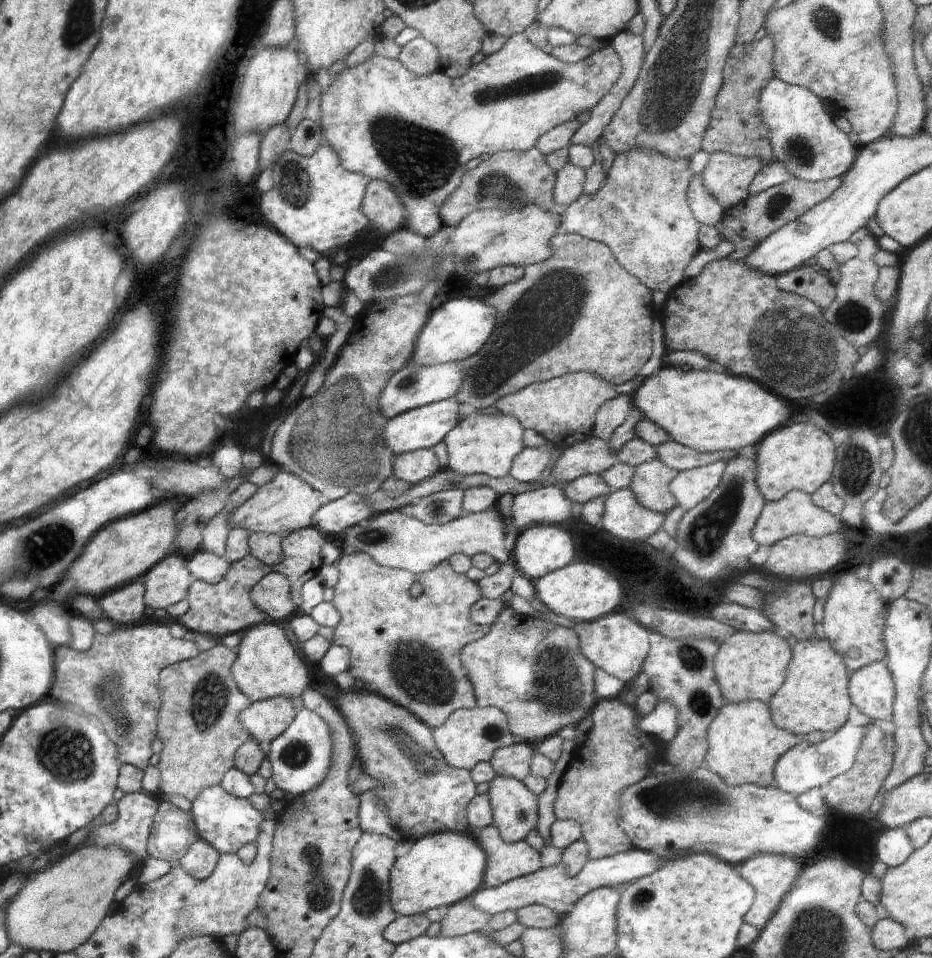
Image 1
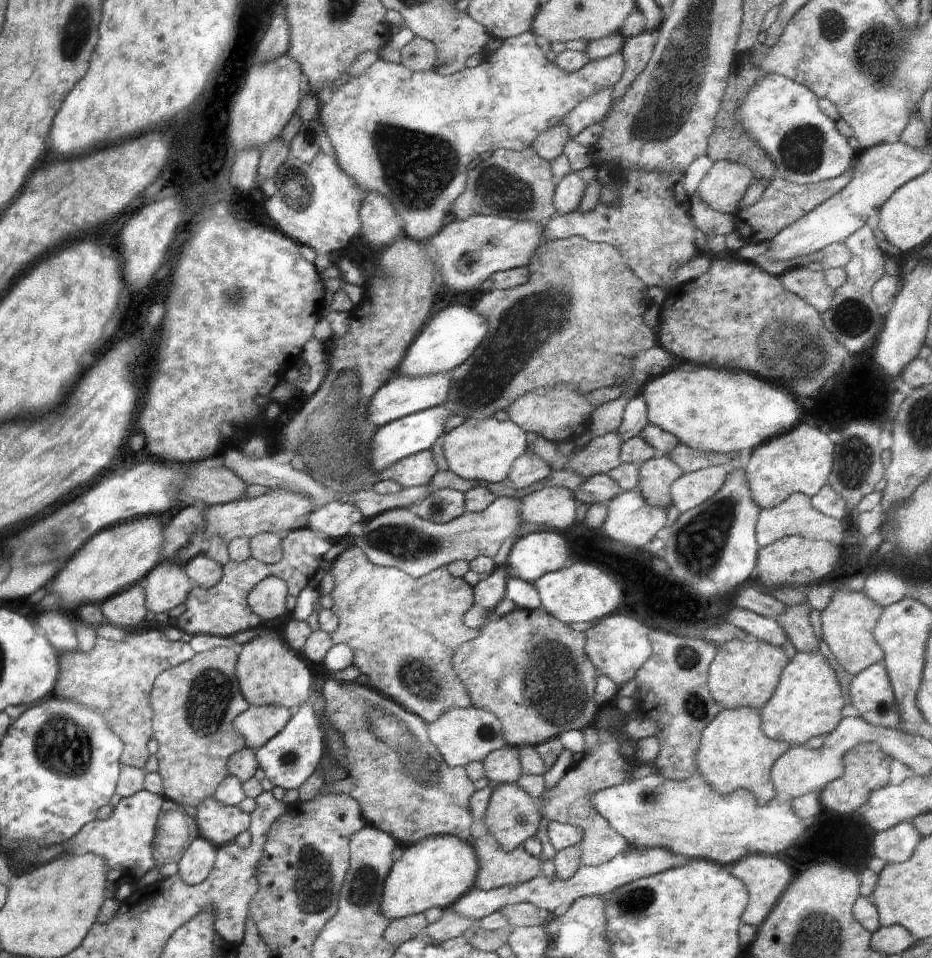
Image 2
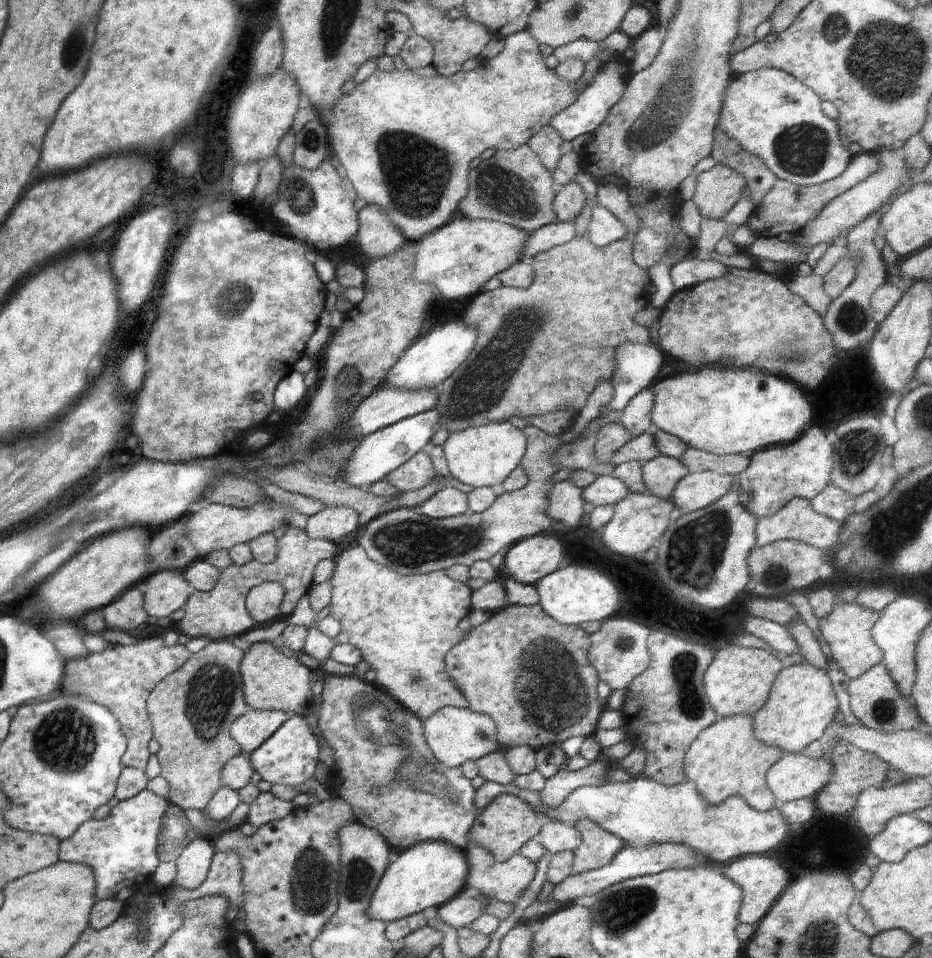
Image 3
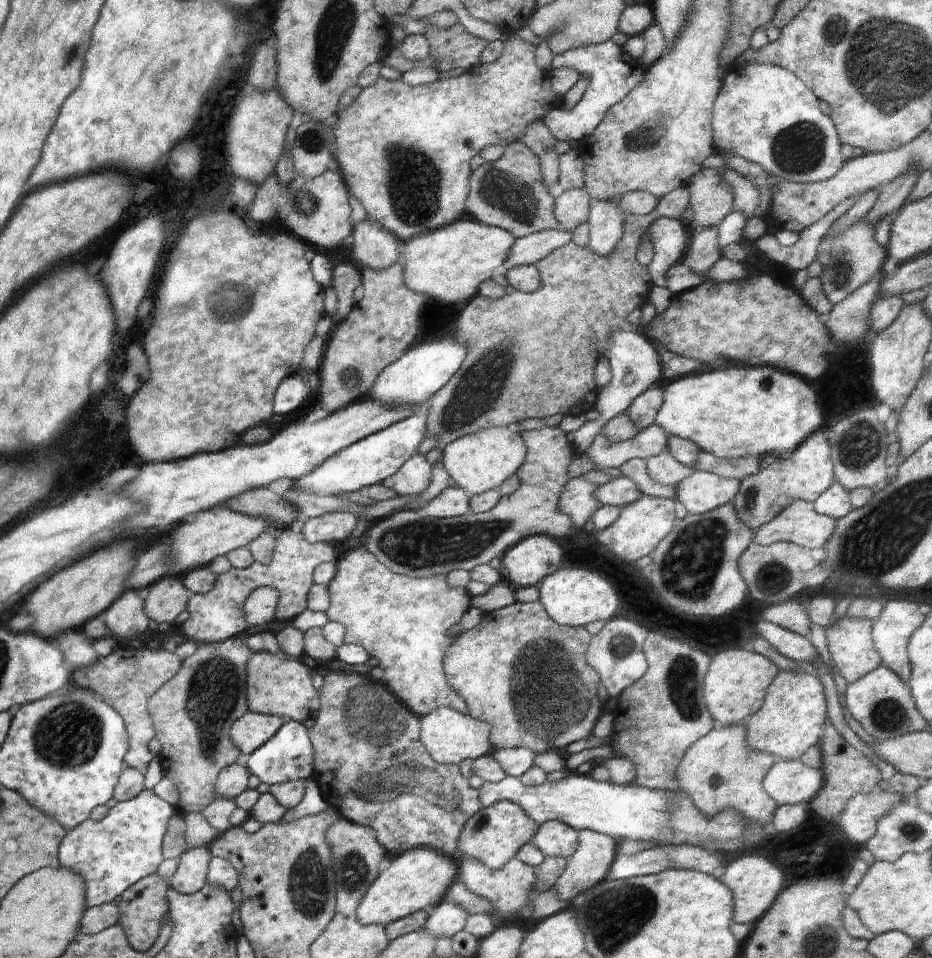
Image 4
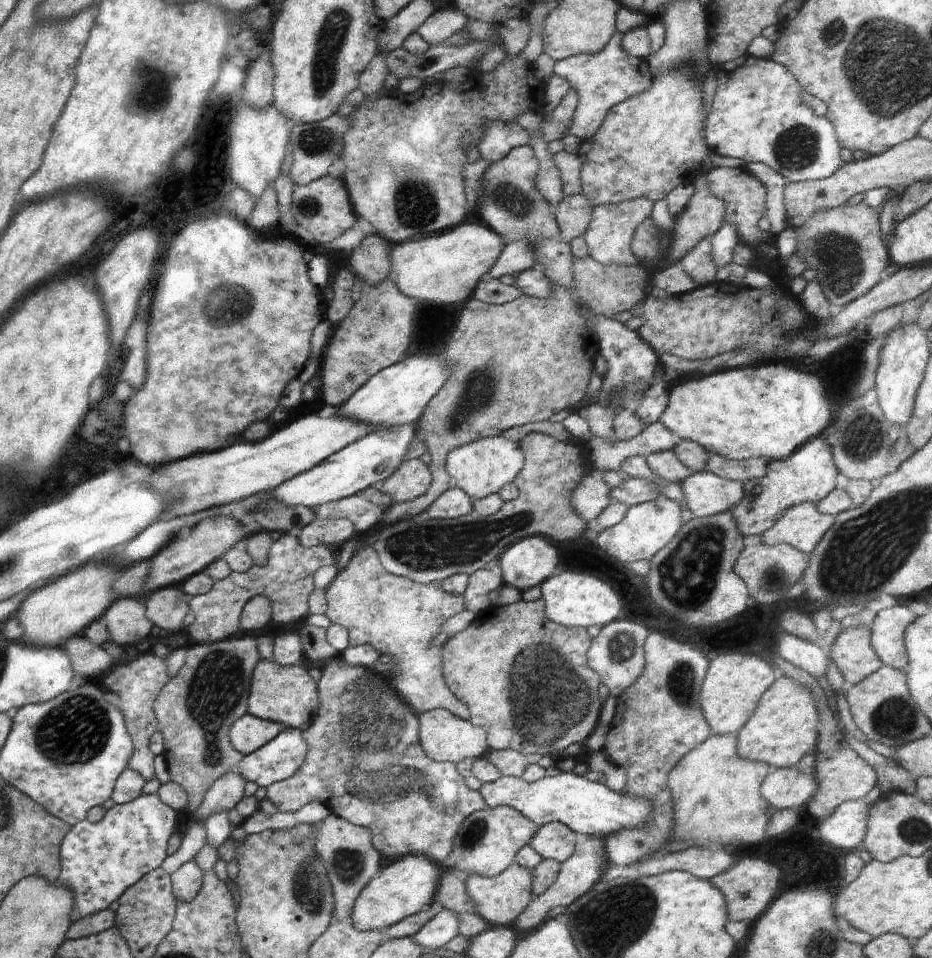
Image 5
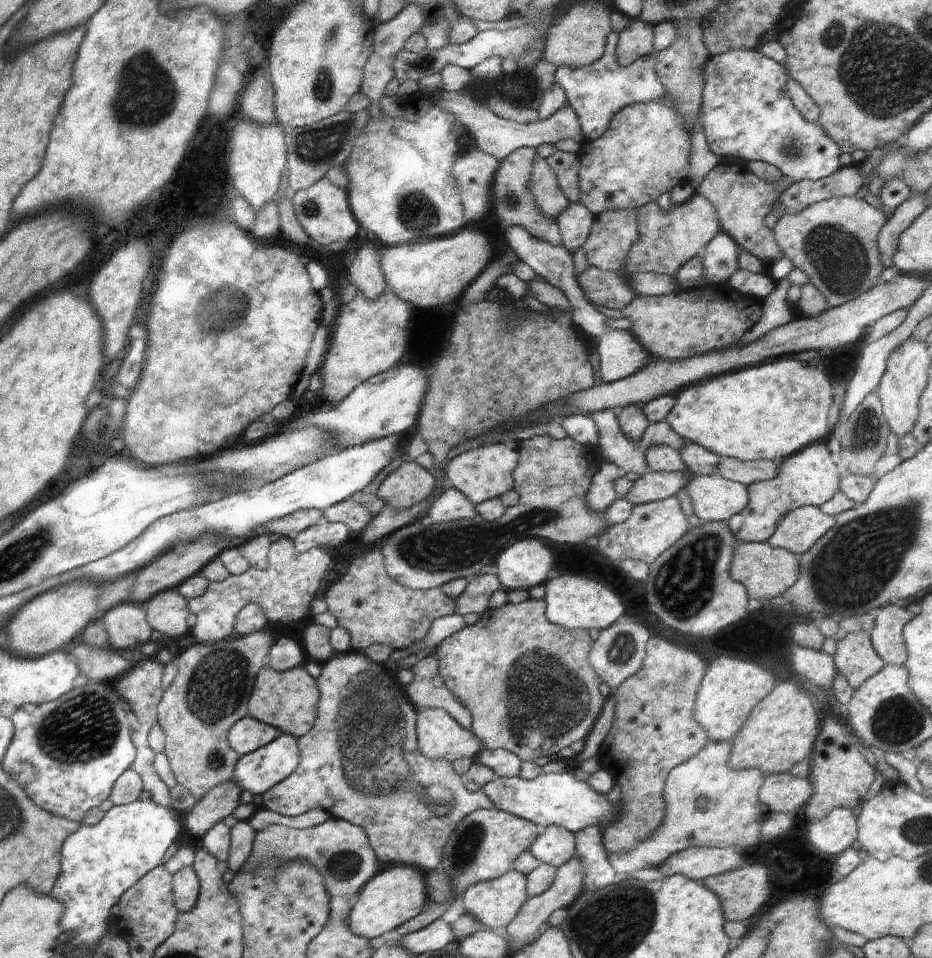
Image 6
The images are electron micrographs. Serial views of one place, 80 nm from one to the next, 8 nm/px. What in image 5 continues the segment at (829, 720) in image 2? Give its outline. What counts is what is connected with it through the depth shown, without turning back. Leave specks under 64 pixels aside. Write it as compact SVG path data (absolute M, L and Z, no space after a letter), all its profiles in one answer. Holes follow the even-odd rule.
M782 675L763 692L755 714L736 732L741 759L768 763L772 769L791 767L818 744L819 714L809 688L787 675Z

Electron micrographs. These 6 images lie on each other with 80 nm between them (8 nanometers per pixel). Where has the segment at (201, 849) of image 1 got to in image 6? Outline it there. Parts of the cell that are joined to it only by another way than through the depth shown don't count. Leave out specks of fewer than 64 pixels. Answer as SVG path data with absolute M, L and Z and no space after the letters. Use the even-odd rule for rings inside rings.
M186 867L173 874L173 899L178 912L191 911L199 900L202 884L193 867Z

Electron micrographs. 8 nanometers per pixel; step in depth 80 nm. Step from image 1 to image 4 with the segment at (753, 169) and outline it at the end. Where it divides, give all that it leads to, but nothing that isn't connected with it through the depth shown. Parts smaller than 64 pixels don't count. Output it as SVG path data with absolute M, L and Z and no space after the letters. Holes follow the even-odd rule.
M704 167L699 174L696 174L696 176L690 180L690 183L688 184L690 190L689 206L694 211L695 218L691 223L693 229L686 228L689 235L691 235L691 232L698 226L709 227L718 224L726 215L734 210L733 192L723 181L721 170L722 168L709 169Z

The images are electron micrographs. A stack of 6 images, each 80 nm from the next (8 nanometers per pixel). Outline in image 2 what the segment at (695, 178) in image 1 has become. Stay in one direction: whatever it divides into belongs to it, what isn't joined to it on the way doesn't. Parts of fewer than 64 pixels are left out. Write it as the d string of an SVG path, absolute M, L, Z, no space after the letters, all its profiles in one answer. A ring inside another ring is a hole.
M696 192L692 195L692 216L695 216L696 228L700 228L705 235L723 234L726 236L735 230L731 214L714 210Z

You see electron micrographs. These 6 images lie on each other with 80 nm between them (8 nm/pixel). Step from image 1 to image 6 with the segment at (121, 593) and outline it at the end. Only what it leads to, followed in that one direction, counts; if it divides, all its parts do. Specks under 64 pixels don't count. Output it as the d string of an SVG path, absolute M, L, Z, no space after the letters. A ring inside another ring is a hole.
M134 602L117 604L103 613L102 617L110 648L132 651L150 641L152 627L147 620L147 614Z

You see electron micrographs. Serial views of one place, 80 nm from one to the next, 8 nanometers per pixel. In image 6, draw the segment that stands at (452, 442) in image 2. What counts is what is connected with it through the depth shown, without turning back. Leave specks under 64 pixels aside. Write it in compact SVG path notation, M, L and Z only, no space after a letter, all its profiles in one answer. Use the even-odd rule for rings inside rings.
M508 443L487 444L458 454L445 467L445 476L452 489L459 490L472 501L482 504L486 500L500 496L514 487L514 470L519 464L520 456L515 445Z

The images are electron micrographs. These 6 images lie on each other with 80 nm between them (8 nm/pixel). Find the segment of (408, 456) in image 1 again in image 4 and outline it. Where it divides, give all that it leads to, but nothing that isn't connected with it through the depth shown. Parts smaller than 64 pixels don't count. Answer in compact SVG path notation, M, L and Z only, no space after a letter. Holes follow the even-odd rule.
M423 454L414 455L398 471L382 484L394 489L398 495L420 495L430 486L432 466Z

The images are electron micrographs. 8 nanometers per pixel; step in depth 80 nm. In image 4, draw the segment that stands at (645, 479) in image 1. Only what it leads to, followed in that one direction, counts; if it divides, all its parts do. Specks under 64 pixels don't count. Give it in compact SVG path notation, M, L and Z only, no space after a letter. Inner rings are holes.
M668 450L644 460L647 464L649 477L667 487L677 487L687 479L695 469L682 464L671 455Z

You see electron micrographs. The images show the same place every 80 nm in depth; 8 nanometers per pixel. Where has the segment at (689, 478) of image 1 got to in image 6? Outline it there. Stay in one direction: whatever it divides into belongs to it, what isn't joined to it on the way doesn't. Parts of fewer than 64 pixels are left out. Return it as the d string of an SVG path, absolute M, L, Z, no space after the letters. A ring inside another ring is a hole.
M718 474L714 475L692 475L685 484L685 490L692 500L694 514L700 518L702 523L707 522L727 522L737 512L746 508L750 496L747 485L737 483Z

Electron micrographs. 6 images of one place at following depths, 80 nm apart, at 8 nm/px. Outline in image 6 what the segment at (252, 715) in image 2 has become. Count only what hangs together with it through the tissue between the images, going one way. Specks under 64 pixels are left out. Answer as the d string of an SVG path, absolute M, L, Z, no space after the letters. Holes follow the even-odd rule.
M250 714L240 719L240 724L232 729L232 748L236 748L240 758L248 753L254 752L274 739L278 739L284 732L274 725L264 724L256 720Z

